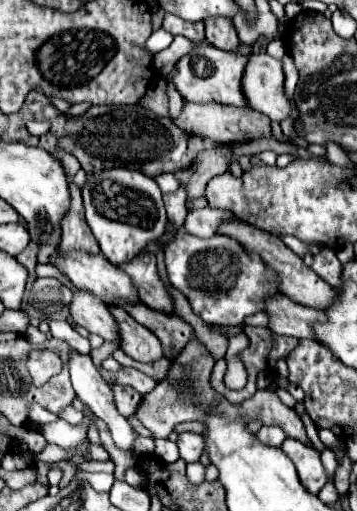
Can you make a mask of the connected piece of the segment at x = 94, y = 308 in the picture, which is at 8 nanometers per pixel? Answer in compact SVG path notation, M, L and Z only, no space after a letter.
M75 291L73 303L71 303L71 317L77 325L85 327L89 333L103 337L105 341L111 341L119 347L119 335L117 335L117 321L113 315L109 315L109 307L101 303L97 297L89 295L87 291Z

